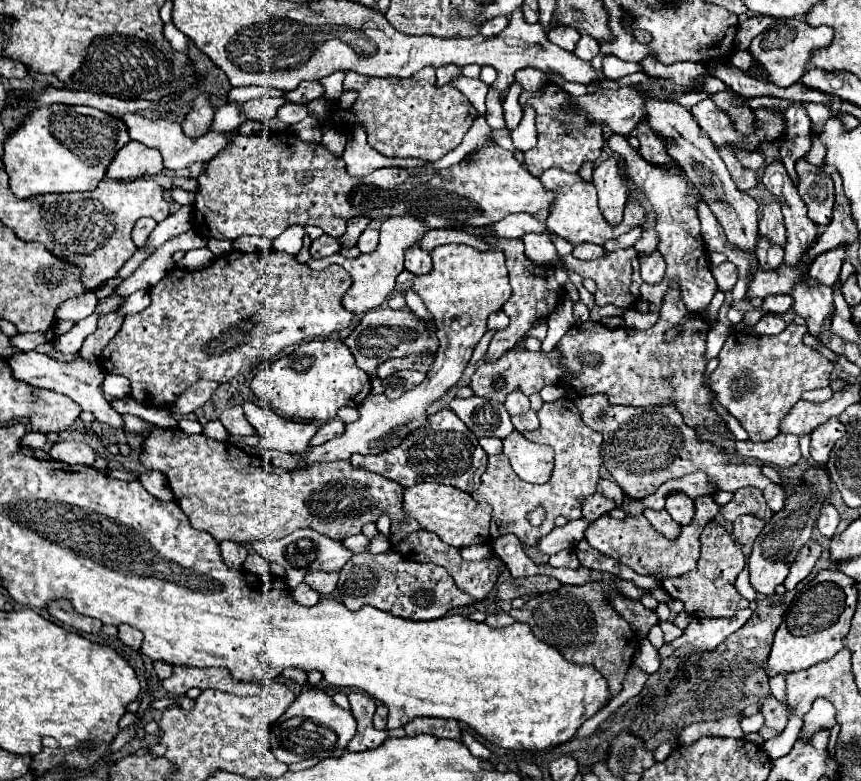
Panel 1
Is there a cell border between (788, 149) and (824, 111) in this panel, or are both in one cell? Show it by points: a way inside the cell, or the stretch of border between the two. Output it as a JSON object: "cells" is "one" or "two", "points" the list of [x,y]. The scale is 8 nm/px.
{"cells":"two","points":[[803,105],[806,114],[810,117],[811,125],[814,130]]}

